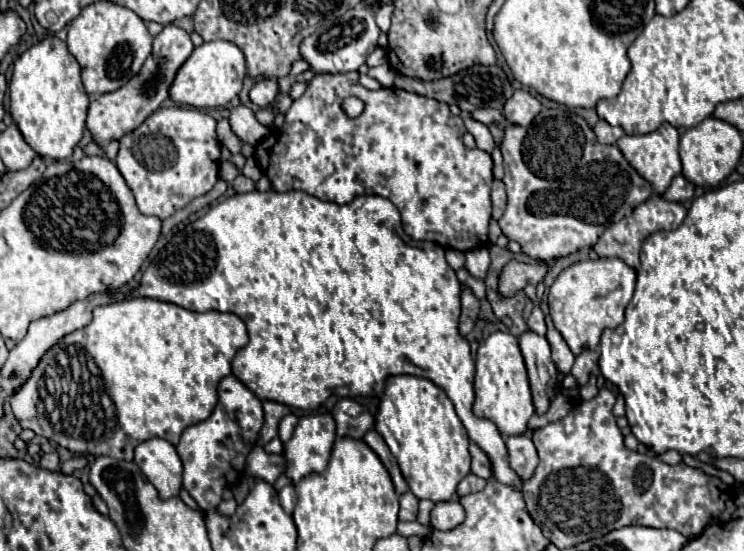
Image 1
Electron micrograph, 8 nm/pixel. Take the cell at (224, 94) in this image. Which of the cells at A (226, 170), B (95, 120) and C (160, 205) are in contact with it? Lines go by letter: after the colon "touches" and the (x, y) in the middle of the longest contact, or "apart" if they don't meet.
A: apart
B: touches (177, 72)
C: touches (191, 107)

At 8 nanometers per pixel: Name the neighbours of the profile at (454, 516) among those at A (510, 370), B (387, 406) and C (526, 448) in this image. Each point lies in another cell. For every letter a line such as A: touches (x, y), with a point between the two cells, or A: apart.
A: apart
B: touches (446, 500)
C: apart

